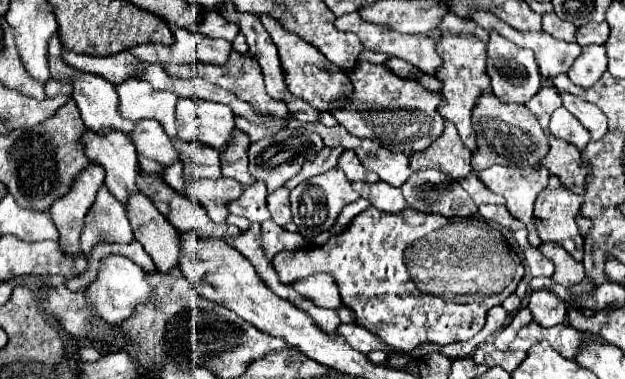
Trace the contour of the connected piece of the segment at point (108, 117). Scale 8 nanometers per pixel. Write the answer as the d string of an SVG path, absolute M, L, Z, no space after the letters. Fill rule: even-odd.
M58 35L52 37L50 45L48 45L48 63L50 63L50 75L54 79L72 84L74 91L72 91L72 99L76 101L78 109L80 109L80 115L82 115L82 121L84 125L94 131L94 133L108 133L108 131L122 131L124 135L130 135L134 129L136 129L136 123L134 121L128 121L120 115L120 109L118 109L118 93L114 89L112 83L108 83L104 77L98 77L98 75L92 75L92 73L82 73L78 69L72 69L68 65L64 65L64 61L60 59L60 49L62 49L62 43L58 39Z

